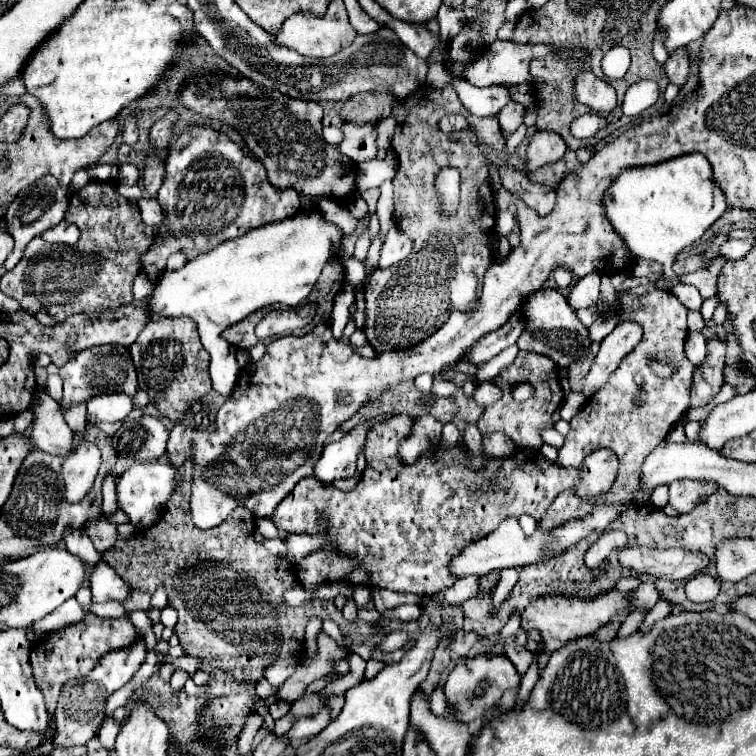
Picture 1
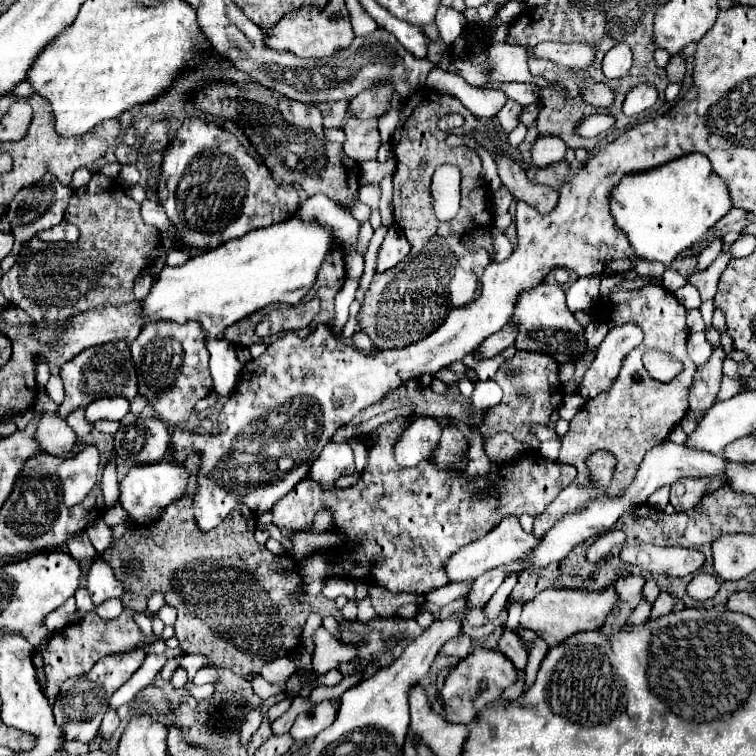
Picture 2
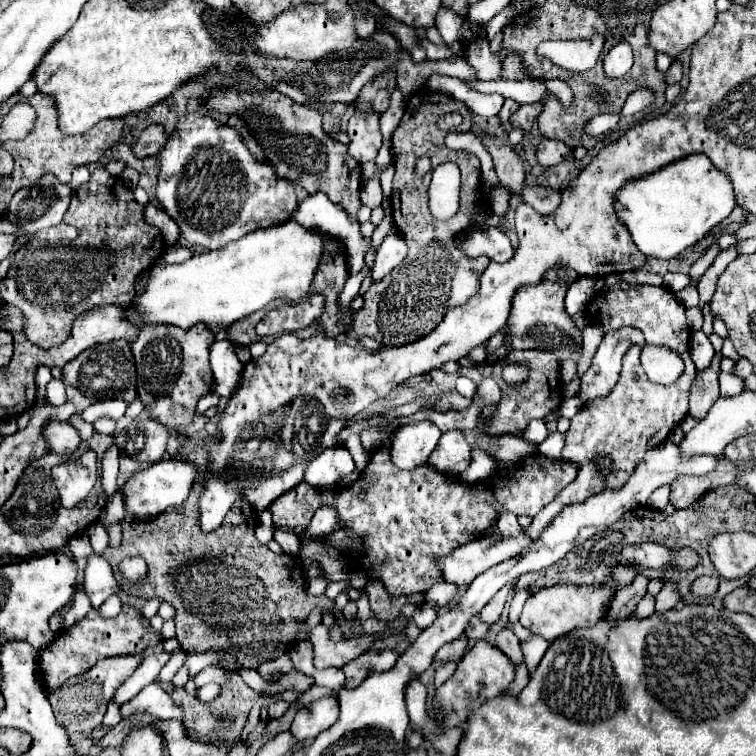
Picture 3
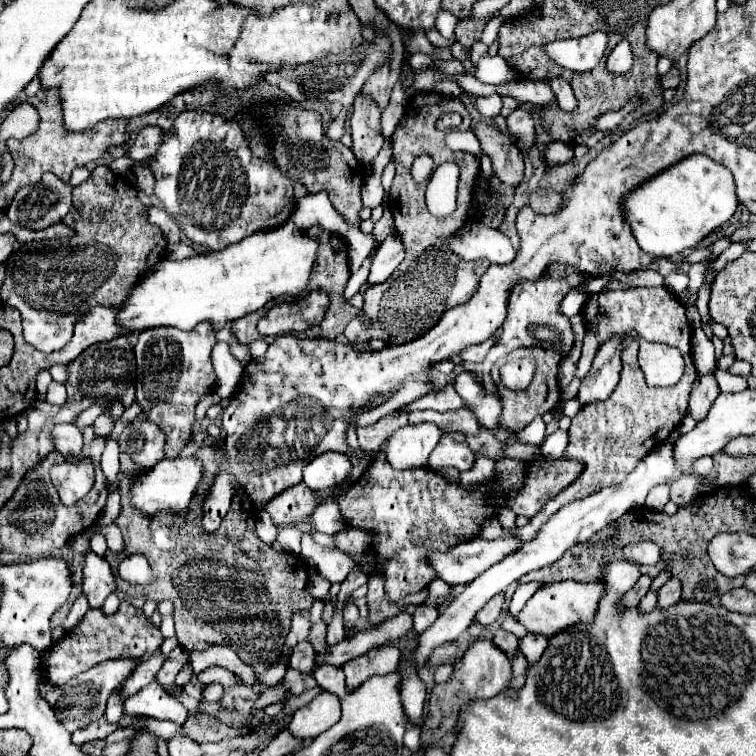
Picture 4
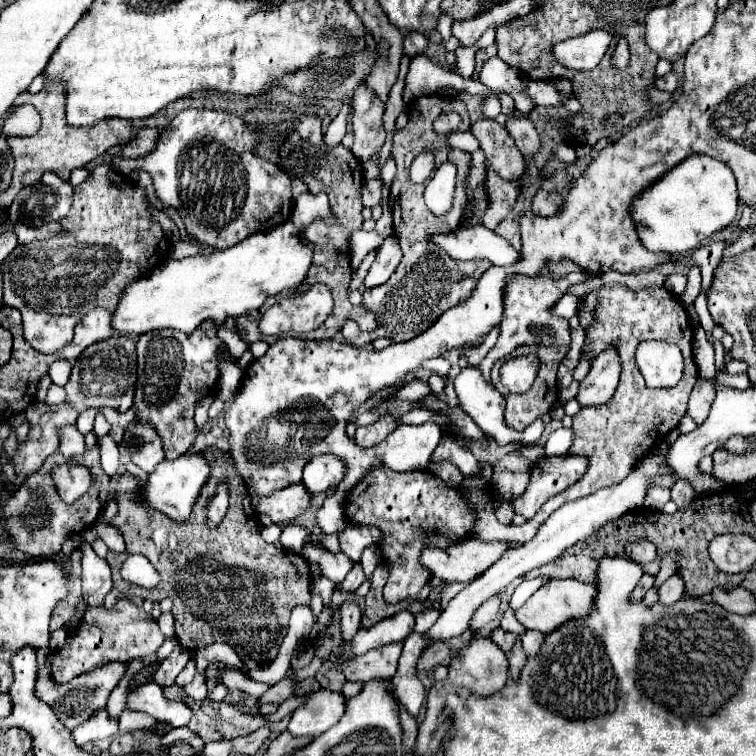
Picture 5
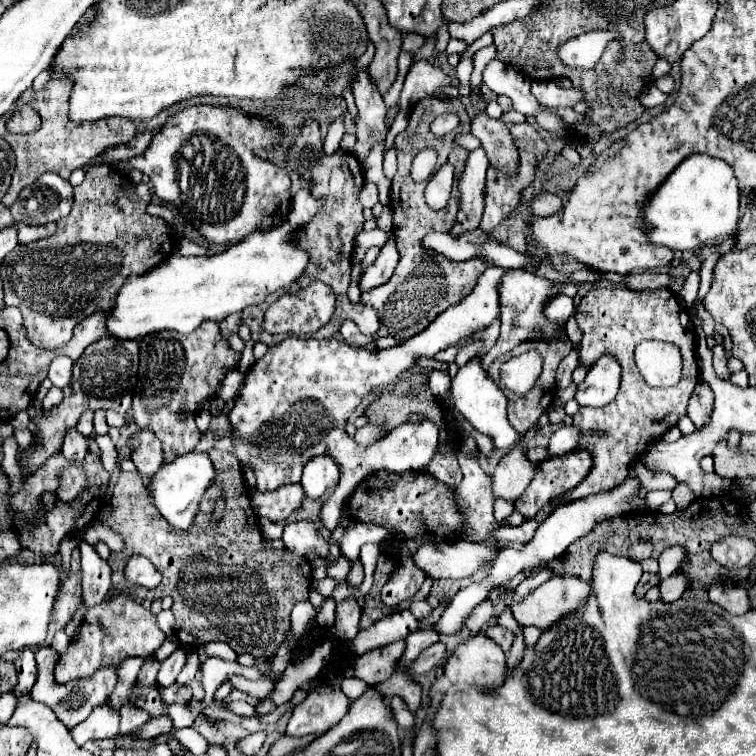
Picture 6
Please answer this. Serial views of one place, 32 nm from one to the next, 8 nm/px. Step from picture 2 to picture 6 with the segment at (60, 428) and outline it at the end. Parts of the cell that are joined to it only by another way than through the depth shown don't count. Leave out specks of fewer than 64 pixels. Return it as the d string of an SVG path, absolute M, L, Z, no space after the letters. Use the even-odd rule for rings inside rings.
M70 428L68 436L64 438L62 452L64 452L66 460L70 460L70 462L82 462L86 452L88 452L88 438L82 436L76 428Z

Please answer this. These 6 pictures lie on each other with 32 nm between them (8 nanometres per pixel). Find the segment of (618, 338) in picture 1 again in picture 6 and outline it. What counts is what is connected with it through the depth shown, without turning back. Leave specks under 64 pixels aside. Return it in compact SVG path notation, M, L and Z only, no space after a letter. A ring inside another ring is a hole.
M602 356L578 386L574 400L580 406L606 406L616 398L618 386L620 364L616 364L612 356Z

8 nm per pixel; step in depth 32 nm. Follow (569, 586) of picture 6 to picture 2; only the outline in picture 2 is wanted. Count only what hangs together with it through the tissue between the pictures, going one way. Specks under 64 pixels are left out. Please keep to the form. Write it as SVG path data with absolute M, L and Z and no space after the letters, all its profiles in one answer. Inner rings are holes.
M608 586L598 592L586 592L586 590L570 590L570 588L546 588L532 600L524 604L520 626L536 632L540 638L548 642L548 646L560 644L560 640L566 640L568 636L580 632L580 630L592 630L606 622L606 616L614 608L614 602L618 600L614 586Z

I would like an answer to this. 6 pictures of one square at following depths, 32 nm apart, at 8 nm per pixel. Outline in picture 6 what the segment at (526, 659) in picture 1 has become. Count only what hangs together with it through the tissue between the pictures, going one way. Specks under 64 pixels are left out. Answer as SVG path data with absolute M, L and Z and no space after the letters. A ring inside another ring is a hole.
M494 624L494 626L490 626L490 628L486 628L486 636L488 638L492 638L504 652L508 652L510 650L510 646L512 646L512 640L514 640L514 634L510 632L510 630L506 630L506 628L502 628L502 626L498 626L498 624Z

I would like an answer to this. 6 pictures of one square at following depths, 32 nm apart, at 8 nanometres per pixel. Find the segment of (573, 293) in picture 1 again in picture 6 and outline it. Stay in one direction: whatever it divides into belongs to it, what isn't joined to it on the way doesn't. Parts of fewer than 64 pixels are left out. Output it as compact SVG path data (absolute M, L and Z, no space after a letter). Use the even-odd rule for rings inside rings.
M556 294L544 304L542 312L550 322L566 322L574 314L572 298L568 298L564 294Z

